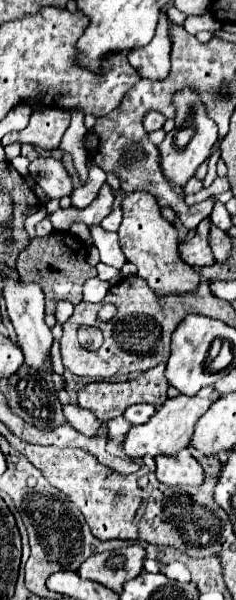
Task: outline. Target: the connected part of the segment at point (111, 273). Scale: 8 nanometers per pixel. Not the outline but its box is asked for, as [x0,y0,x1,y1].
[96,262,121,281]

